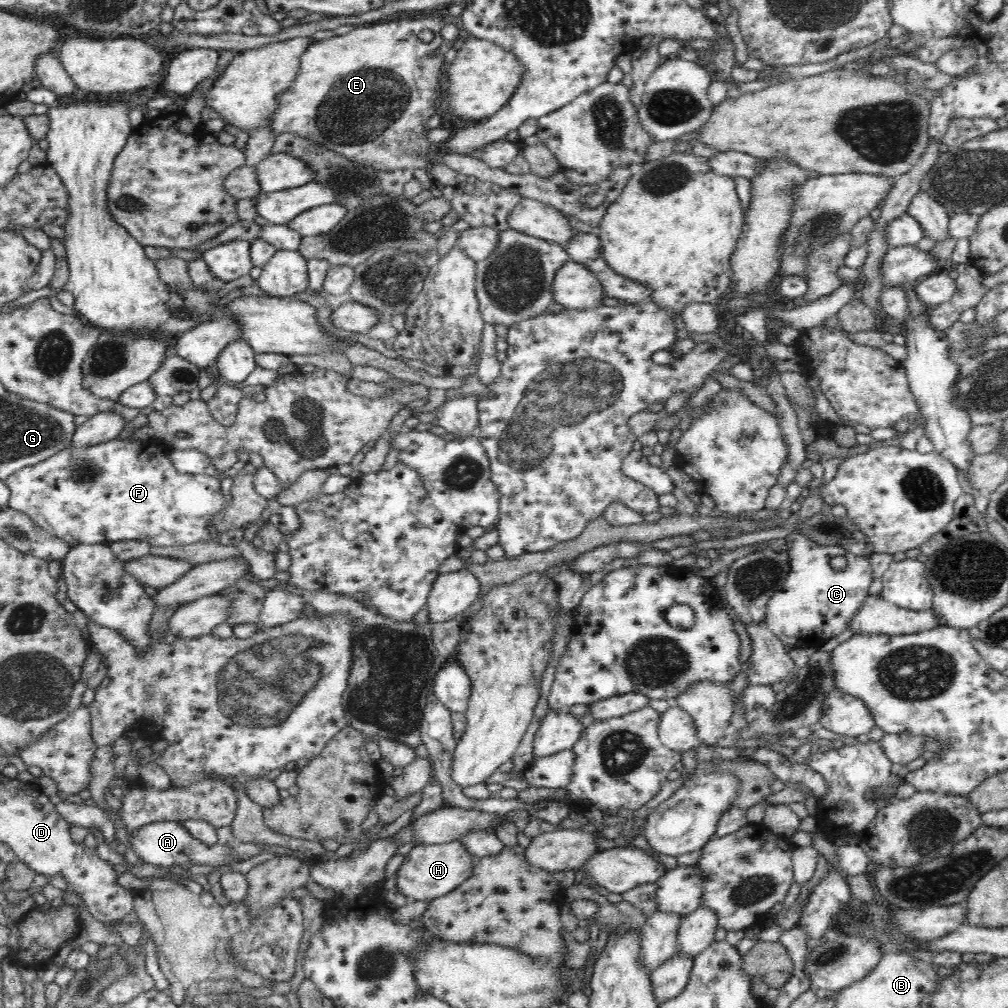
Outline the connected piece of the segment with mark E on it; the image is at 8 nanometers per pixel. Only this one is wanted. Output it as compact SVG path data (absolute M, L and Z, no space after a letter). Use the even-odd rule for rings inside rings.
M422 17L420 19L395 19L386 23L366 24L354 27L350 33L344 34L344 36L334 36L327 40L314 41L312 40L310 46L308 46L307 52L304 52L302 60L300 60L300 70L298 70L298 76L296 80L292 82L292 86L288 87L288 92L280 94L278 96L278 108L276 112L272 114L272 120L269 124L271 132L274 136L278 134L284 134L284 132L292 132L298 136L303 136L320 146L324 146L341 154L357 164L364 164L367 167L376 168L379 170L394 171L398 169L425 169L430 172L433 164L423 156L428 152L430 148L430 142L426 139L426 135L422 135L423 131L429 129L424 125L425 121L437 114L438 105L441 103L440 99L440 78L442 78L441 68L445 63L445 55L440 54L439 47L445 43L440 31L446 25L442 17ZM430 30L434 33L434 40L429 44L420 44L418 39L418 33Z

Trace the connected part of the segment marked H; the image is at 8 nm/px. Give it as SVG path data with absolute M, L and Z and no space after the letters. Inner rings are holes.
M459 840L442 844L419 844L405 854L396 872L398 892L414 900L428 900L444 896L462 884L473 871L473 858Z

